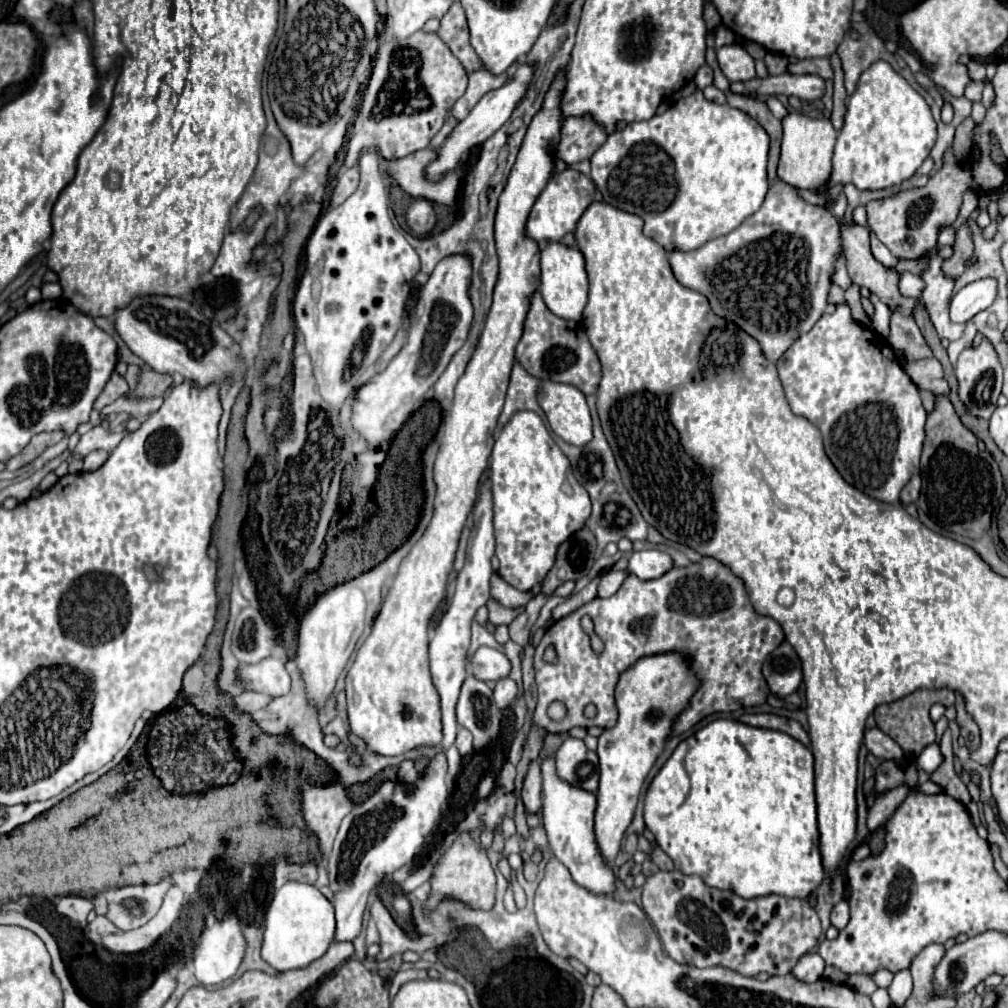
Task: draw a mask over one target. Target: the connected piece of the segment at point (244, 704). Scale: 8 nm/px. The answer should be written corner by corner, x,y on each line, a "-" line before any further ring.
256,691
242,693
240,697
234,699
234,703
236,703
236,707
238,707
240,711
250,711
250,713
254,713
254,711
258,711
258,709
264,709
270,701
272,701
270,695
256,693

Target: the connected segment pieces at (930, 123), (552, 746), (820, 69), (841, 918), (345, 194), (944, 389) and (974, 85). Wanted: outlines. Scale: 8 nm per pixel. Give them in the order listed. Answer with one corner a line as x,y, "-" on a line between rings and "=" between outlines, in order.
876,61
860,75
860,83
854,91
854,95
848,99
846,119
844,127
838,135
834,159
832,159
832,177
828,181
828,187
836,183
854,183
858,189
886,189
900,185
902,181
910,179
914,171
924,163
924,159
930,155
930,149
936,143
936,123
932,119
930,107
924,101
924,97
900,75
892,69
886,61
=
546,735
546,743
544,743
544,749
542,749
542,753
540,753
540,757
544,757
546,753
550,753
550,751
556,751
558,749
558,745
566,739
568,735
=
828,57
804,59
804,61
798,61
798,63
792,63
792,65
788,65
788,73
792,73
792,75
820,75
822,79
834,77
834,71
832,71
=
838,901
836,905
834,905
834,909
832,909
832,925
836,927
836,929
844,929
846,927
846,923
848,923
848,919
850,919
850,915
848,915
848,901
=
358,165
352,167
352,169
340,171
340,173
338,173
338,179
336,179
334,193
332,193
330,207
342,205
342,203
356,191
356,185
358,185
=
932,357
932,359
920,359
908,363
906,373
922,389
928,389
934,395
948,395
948,383
944,379
944,371
938,359
=
986,80
971,81
964,92
966,98
968,98
971,102
981,101
984,81

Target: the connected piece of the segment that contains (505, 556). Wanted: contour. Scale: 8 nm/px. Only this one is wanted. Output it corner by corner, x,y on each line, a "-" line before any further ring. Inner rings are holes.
516,411
496,437
490,455
490,481
494,499
494,533
496,557
500,559
500,577
518,591
530,591
546,577
556,559
556,549
574,531
582,529
590,517
590,497
586,489
574,479
568,459
550,437
544,421
534,411

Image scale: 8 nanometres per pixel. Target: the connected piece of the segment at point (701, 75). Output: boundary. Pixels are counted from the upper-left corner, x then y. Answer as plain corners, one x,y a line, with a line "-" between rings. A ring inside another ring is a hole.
702,65
698,69
698,73
694,75
694,83
698,85
698,89
704,89
704,87
712,85
712,69
708,65

